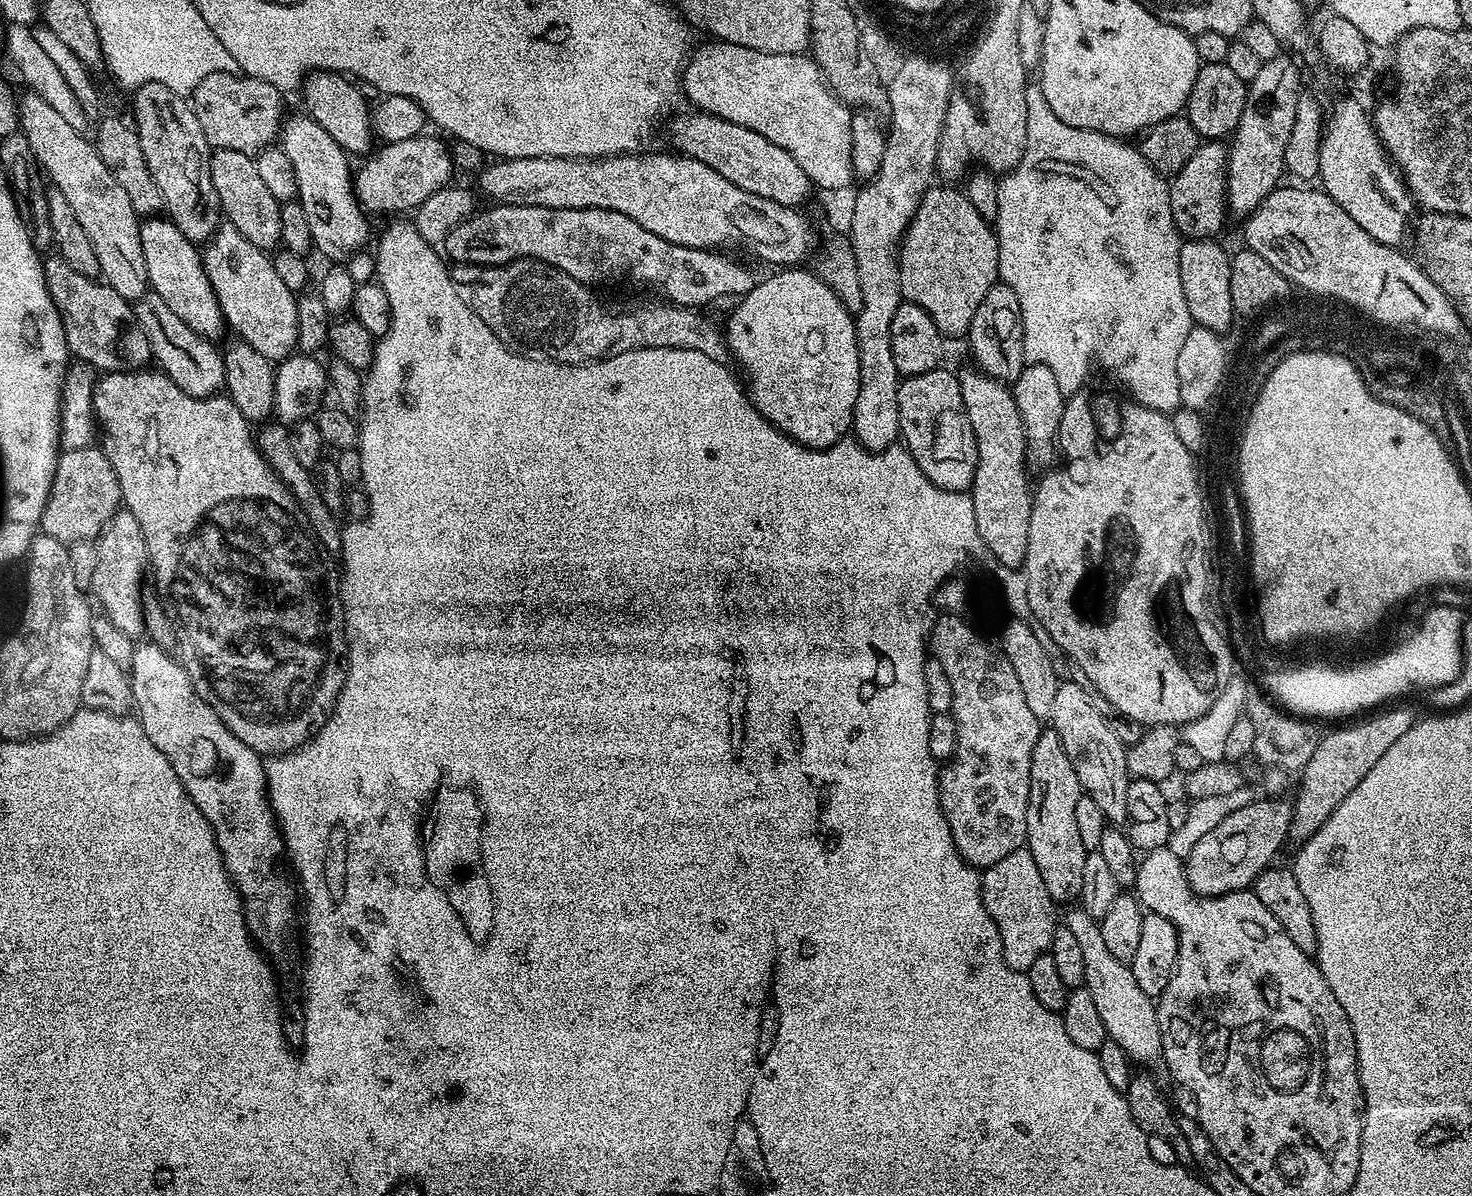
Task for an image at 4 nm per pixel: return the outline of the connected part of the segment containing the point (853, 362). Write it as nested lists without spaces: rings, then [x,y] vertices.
[[[788,266],[783,270],[773,271],[771,274],[761,280],[760,284],[754,286],[745,296],[739,297],[736,309],[732,312],[732,317],[728,320],[726,327],[726,339],[728,341],[728,351],[733,357],[740,359],[740,364],[744,367],[744,372],[748,375],[748,384],[746,383],[746,392],[750,397],[753,406],[768,419],[768,421],[780,431],[784,432],[800,444],[808,448],[829,448],[849,435],[852,426],[852,415],[854,414],[854,402],[858,398],[858,382],[860,381],[860,371],[858,370],[858,338],[856,337],[856,322],[853,313],[842,306],[838,294],[822,282],[822,278],[816,275],[815,271],[809,270],[804,266]]]

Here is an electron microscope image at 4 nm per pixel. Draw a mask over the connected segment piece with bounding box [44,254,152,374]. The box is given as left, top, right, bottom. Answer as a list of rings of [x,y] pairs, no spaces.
[[[59,255],[44,260],[44,277],[52,301],[62,318],[68,351],[79,363],[88,364],[101,373],[140,370],[152,360],[150,342],[140,329],[133,305],[106,282],[83,276]]]

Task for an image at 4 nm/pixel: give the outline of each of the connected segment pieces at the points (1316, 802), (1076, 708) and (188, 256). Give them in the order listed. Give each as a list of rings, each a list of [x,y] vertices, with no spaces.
[[[1392,708],[1389,710],[1389,712],[1382,712],[1386,710],[1380,710],[1377,711],[1375,714],[1377,716],[1372,716],[1369,718],[1369,720],[1364,720],[1361,722],[1361,724],[1352,724],[1349,726],[1349,728],[1336,728],[1333,730],[1333,732],[1327,732],[1325,731],[1323,735],[1321,735],[1320,741],[1318,742],[1318,750],[1314,750],[1314,758],[1310,758],[1310,762],[1307,764],[1307,766],[1299,773],[1298,779],[1300,779],[1300,789],[1297,790],[1296,792],[1296,800],[1293,799],[1291,801],[1291,806],[1292,806],[1292,828],[1290,831],[1290,836],[1291,839],[1294,841],[1296,839],[1296,842],[1303,842],[1306,840],[1309,840],[1316,831],[1319,830],[1319,828],[1322,826],[1322,822],[1326,822],[1326,818],[1330,818],[1330,814],[1334,814],[1334,810],[1337,808],[1337,806],[1342,802],[1342,798],[1346,798],[1346,794],[1350,794],[1350,790],[1354,790],[1354,786],[1358,786],[1358,782],[1362,782],[1362,778],[1366,778],[1366,774],[1370,774],[1370,770],[1374,770],[1374,762],[1378,762],[1378,758],[1382,758],[1382,754],[1386,754],[1386,750],[1390,750],[1390,746],[1394,746],[1394,742],[1398,742],[1398,738],[1402,738],[1402,734],[1406,734],[1406,730],[1410,730],[1413,726],[1414,723],[1414,715],[1412,716],[1412,712],[1408,708]]]
[[[1067,679],[1060,683],[1058,694],[1054,697],[1050,728],[1051,731],[1058,734],[1058,738],[1062,738],[1062,750],[1066,750],[1066,758],[1070,758],[1070,762],[1074,766],[1074,774],[1078,774],[1081,789],[1090,798],[1094,798],[1094,802],[1098,802],[1098,810],[1102,810],[1105,821],[1112,826],[1124,826],[1128,823],[1126,790],[1130,779],[1125,756],[1126,748],[1124,744],[1120,745],[1119,738],[1112,733],[1112,728],[1108,725],[1109,721],[1098,710],[1093,693],[1083,683],[1080,684],[1075,684],[1074,681]]]
[[[167,218],[145,219],[140,226],[140,237],[142,238],[142,256],[146,258],[149,289],[156,292],[158,298],[162,298],[162,302],[166,302],[166,306],[170,306],[170,310],[174,310],[174,314],[178,314],[178,318],[182,318],[182,322],[190,326],[190,330],[194,330],[210,341],[219,341],[219,336],[226,332],[226,323],[214,286],[210,284],[210,278],[204,269],[201,249],[192,244],[190,238],[186,238],[186,234],[182,234],[182,230],[178,230],[178,226],[174,226]]]

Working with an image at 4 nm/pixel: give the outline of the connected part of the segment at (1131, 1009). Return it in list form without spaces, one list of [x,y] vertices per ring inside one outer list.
[[[1073,908],[1067,914],[1064,926],[1081,946],[1082,958],[1085,959],[1084,987],[1092,997],[1098,1014],[1101,1015],[1109,1039],[1117,1042],[1133,1063],[1158,1064],[1163,1059],[1163,1052],[1153,997],[1139,989],[1131,967],[1125,961],[1114,958],[1114,954],[1107,949],[1099,921],[1086,914],[1083,908]]]

